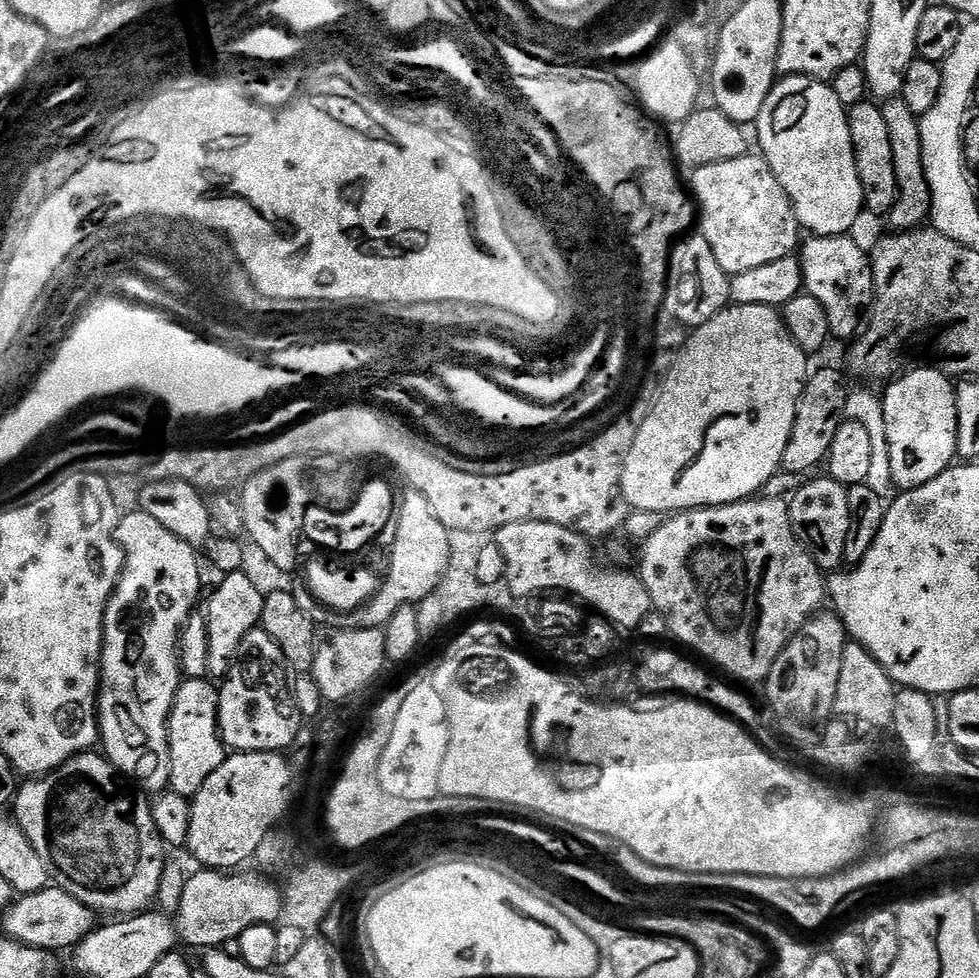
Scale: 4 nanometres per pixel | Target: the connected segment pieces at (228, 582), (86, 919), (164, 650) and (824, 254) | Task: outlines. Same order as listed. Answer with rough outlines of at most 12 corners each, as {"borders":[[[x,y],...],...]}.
{"borders":[[[227,573],[206,607],[207,675],[224,678],[258,628],[265,598]],[[55,886],[13,899],[2,932],[26,948],[75,949],[97,913]],[[158,518],[116,523],[104,611],[103,755],[145,793],[170,784],[178,645],[197,549]],[[809,235],[803,291],[833,337],[855,337],[876,295],[851,235]]]}

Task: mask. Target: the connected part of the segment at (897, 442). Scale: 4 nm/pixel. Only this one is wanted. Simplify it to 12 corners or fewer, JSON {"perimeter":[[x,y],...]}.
{"perimeter":[[912,368],[882,392],[892,482],[957,459],[956,384]]}

